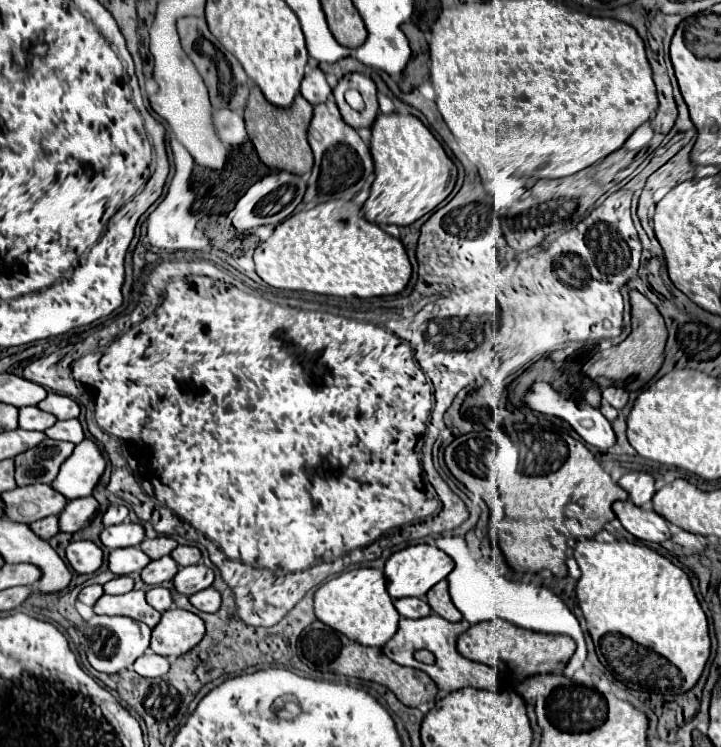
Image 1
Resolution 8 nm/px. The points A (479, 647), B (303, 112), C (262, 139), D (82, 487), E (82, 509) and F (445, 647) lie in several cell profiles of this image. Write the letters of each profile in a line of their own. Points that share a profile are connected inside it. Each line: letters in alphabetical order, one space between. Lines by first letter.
A
B C
D
E
F

